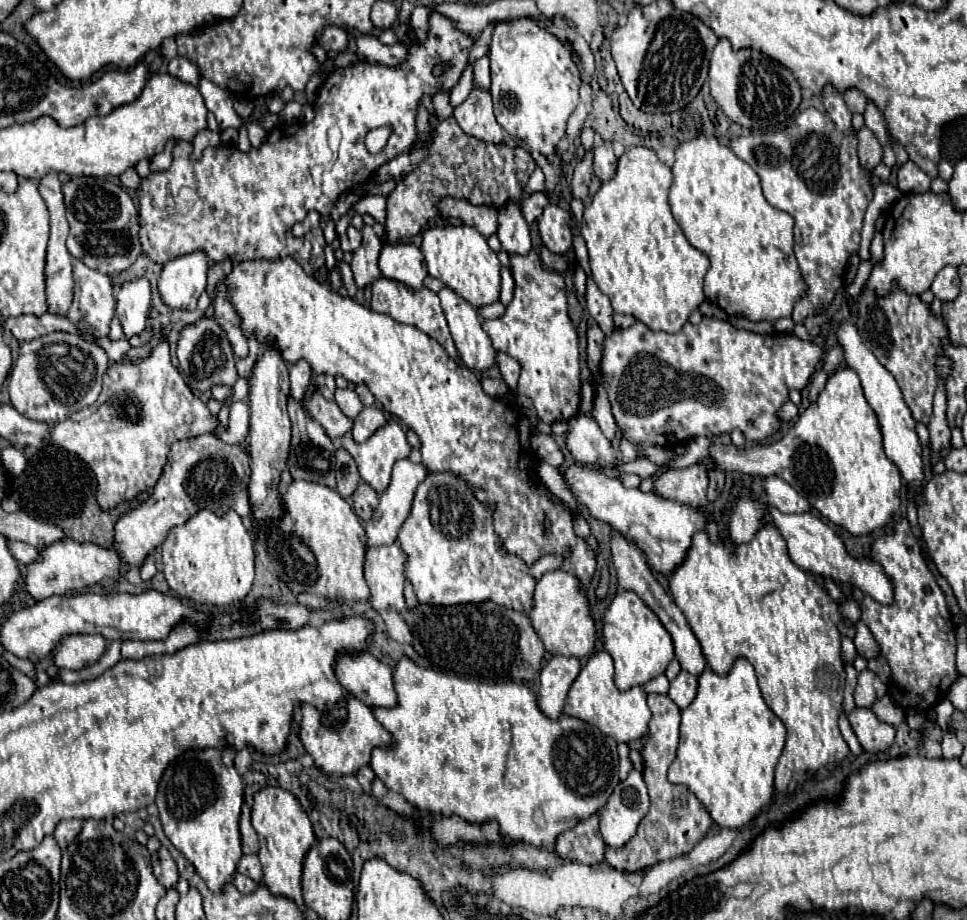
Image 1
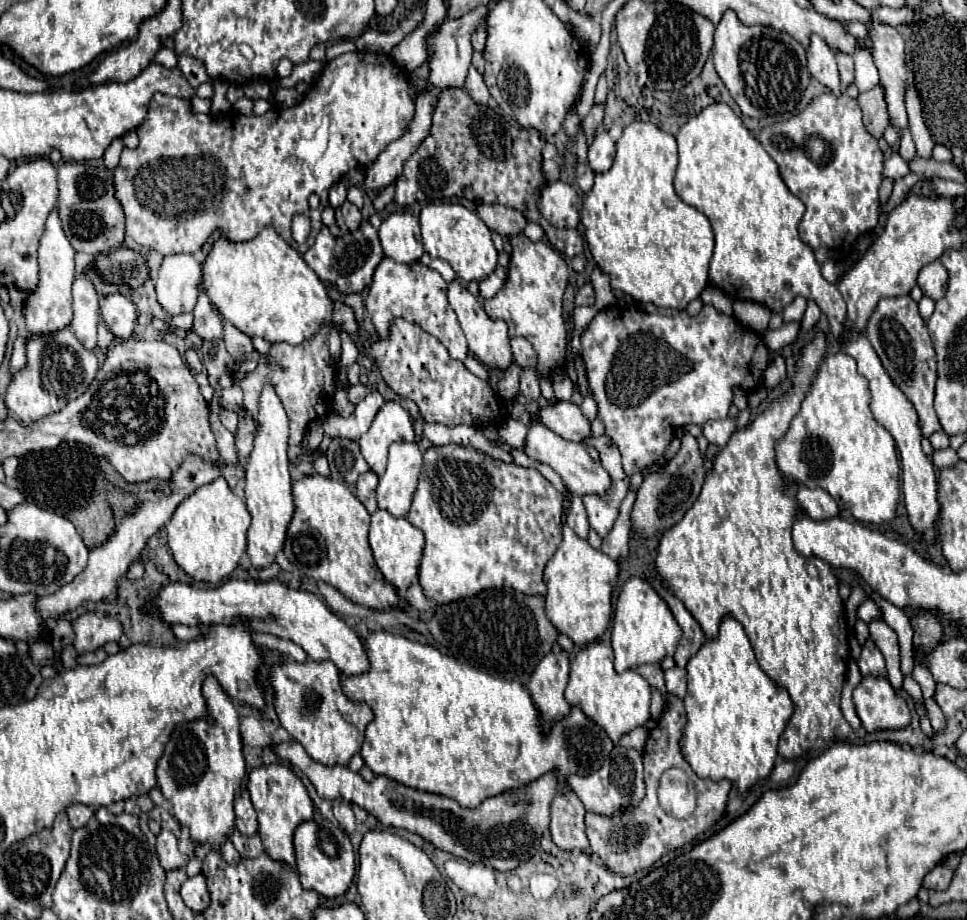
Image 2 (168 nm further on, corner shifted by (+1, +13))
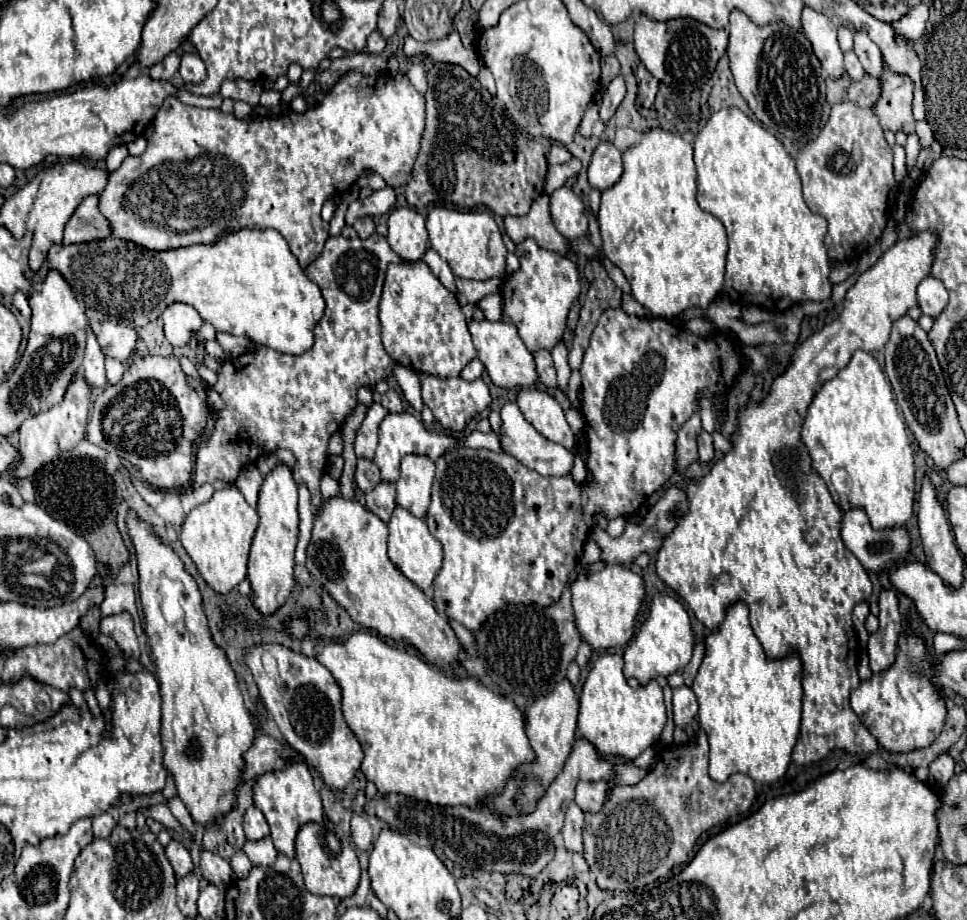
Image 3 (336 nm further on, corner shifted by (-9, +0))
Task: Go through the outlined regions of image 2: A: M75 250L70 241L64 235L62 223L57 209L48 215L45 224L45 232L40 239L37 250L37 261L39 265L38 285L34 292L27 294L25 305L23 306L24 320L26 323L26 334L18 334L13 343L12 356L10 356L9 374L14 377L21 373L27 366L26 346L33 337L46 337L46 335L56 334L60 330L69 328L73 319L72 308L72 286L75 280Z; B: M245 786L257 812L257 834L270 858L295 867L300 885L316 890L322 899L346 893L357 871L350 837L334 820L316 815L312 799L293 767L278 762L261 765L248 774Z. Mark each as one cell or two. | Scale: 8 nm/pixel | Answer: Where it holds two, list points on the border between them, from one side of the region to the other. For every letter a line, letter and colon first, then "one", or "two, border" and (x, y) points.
A: one
B: two, border (316, 815), (303, 821), (293, 832), (292, 842), (295, 866)

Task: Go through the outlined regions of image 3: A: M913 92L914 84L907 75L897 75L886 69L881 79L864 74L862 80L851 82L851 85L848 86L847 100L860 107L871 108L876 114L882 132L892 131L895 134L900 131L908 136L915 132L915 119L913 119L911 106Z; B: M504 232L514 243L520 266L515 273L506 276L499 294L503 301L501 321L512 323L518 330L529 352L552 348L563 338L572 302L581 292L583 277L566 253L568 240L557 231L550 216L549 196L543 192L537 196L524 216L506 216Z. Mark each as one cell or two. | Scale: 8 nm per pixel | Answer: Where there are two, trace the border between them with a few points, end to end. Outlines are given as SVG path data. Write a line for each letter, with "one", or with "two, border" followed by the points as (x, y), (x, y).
A: two, border (881, 78), (880, 94), (871, 108)
B: two, border (517, 245), (526, 238), (531, 237), (540, 247), (564, 255)

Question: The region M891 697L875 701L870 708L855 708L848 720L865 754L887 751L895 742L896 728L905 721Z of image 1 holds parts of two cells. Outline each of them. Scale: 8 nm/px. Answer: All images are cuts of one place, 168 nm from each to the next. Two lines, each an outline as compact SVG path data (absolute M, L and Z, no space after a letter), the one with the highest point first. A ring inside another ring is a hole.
M883 696L883 698L875 701L870 709L877 719L880 719L883 723L888 723L894 728L899 727L905 721L905 717L899 717L899 715L903 716L901 710L896 706L896 703L892 702L889 696Z
M855 708L848 720L867 755L887 751L895 742L896 728L877 719L870 708Z

